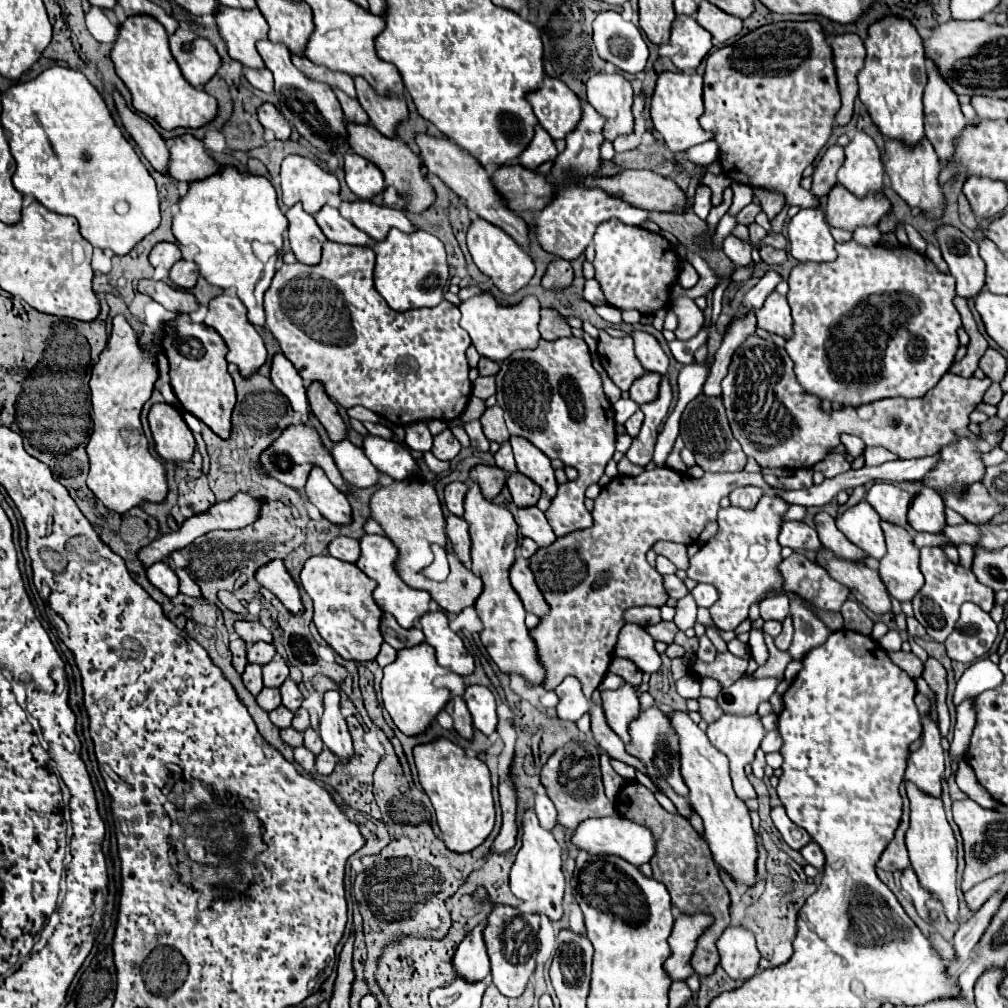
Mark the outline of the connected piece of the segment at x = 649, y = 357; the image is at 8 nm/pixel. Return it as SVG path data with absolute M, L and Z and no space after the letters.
M634 330L632 338L634 338L634 344L636 344L636 356L642 362L642 366L646 370L652 370L652 372L658 372L658 374L666 374L668 356L662 350L660 342L652 334L648 334L644 330Z

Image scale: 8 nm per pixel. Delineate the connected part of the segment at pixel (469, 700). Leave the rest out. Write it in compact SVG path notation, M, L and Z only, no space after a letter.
M468 686L464 692L464 700L472 714L474 726L490 736L496 730L496 700L494 694L486 686Z

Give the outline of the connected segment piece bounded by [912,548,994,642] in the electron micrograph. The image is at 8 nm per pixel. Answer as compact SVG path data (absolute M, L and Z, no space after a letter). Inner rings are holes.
M922 548L920 550L920 570L926 578L920 594L912 600L914 616L916 620L926 628L928 636L936 642L944 642L948 634L952 634L958 618L960 618L960 606L964 602L974 602L982 610L990 612L994 608L994 590L988 590L988 586L980 584L972 570L962 568L960 564L950 562L940 548Z

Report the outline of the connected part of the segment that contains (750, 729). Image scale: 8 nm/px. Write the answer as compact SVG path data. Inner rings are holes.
M724 714L720 720L716 720L714 724L708 726L708 738L710 738L712 746L718 748L722 754L726 754L728 760L730 760L732 784L734 784L736 796L740 800L744 800L744 802L750 800L750 798L756 798L756 792L754 792L752 784L748 782L748 778L744 774L744 766L754 762L756 748L760 746L764 734L766 734L766 730L764 730L758 714L754 714L754 716L730 716L730 714Z

